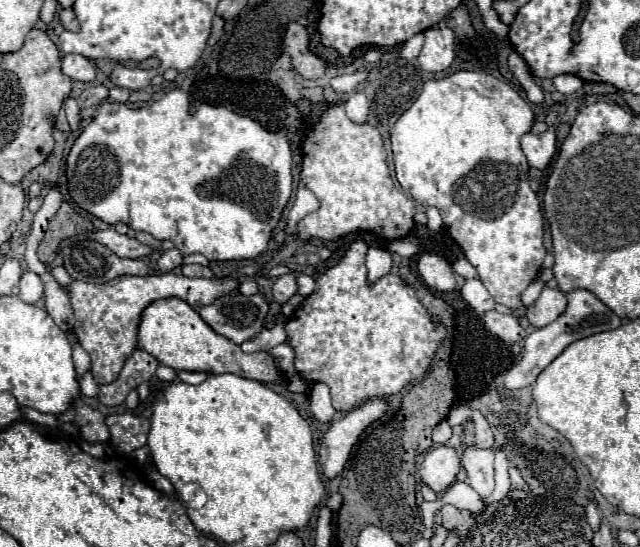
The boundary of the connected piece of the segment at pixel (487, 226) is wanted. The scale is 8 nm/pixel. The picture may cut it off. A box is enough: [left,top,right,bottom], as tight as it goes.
[391,71,547,309]

